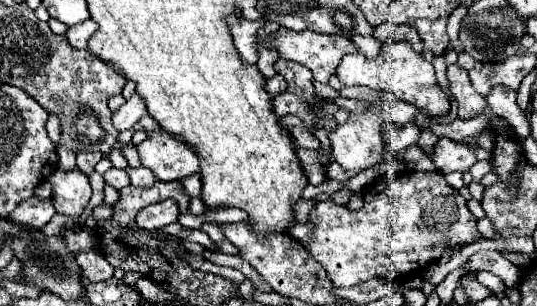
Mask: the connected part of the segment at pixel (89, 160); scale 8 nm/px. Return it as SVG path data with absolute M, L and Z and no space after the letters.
M80 151L80 153L76 153L76 165L78 165L78 169L80 169L84 175L90 175L90 173L94 173L94 167L96 167L96 163L98 163L102 157L104 157L102 153Z

